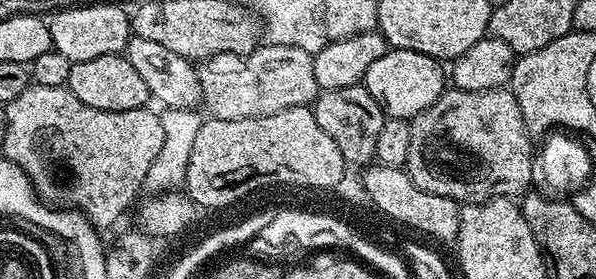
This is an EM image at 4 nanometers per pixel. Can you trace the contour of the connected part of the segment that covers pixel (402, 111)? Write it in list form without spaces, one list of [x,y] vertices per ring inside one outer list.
[[[397,48],[387,51],[373,62],[373,66],[369,66],[363,84],[390,119],[410,120],[433,106],[433,102],[437,102],[439,95],[445,91],[445,68],[434,56]]]

